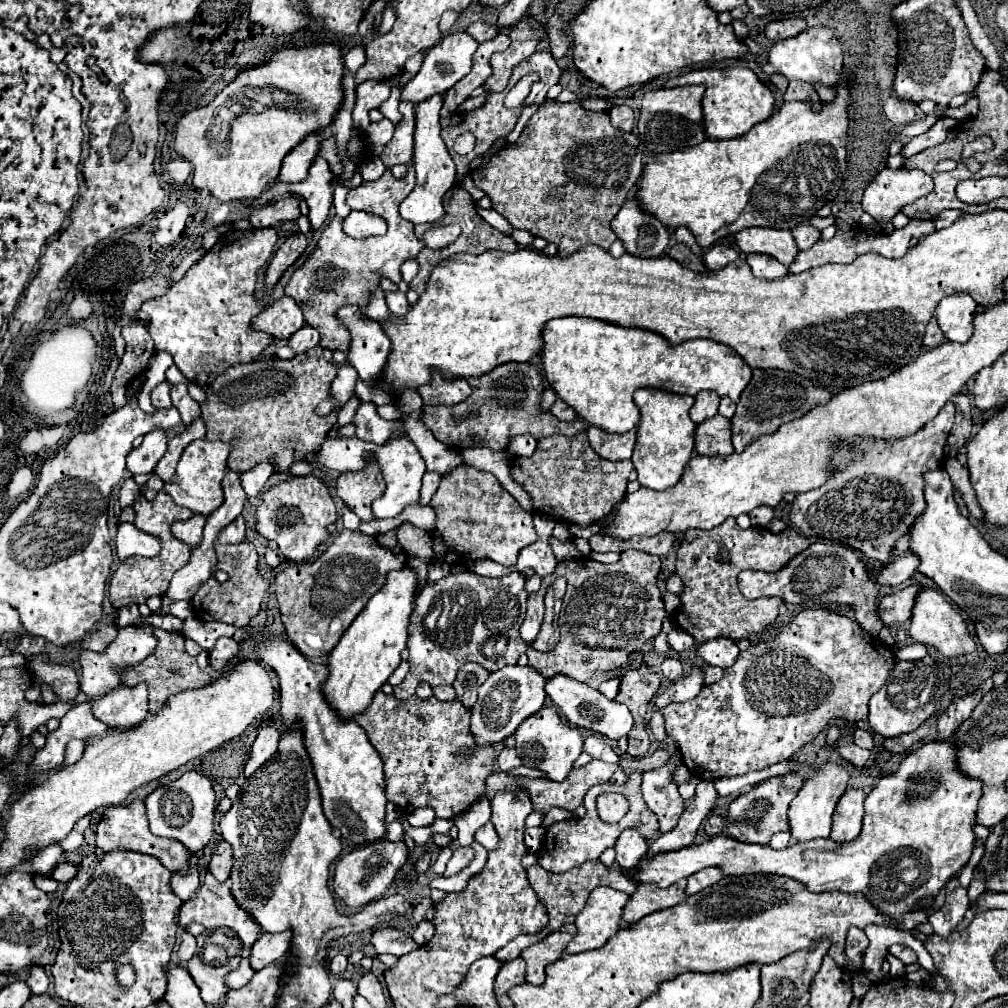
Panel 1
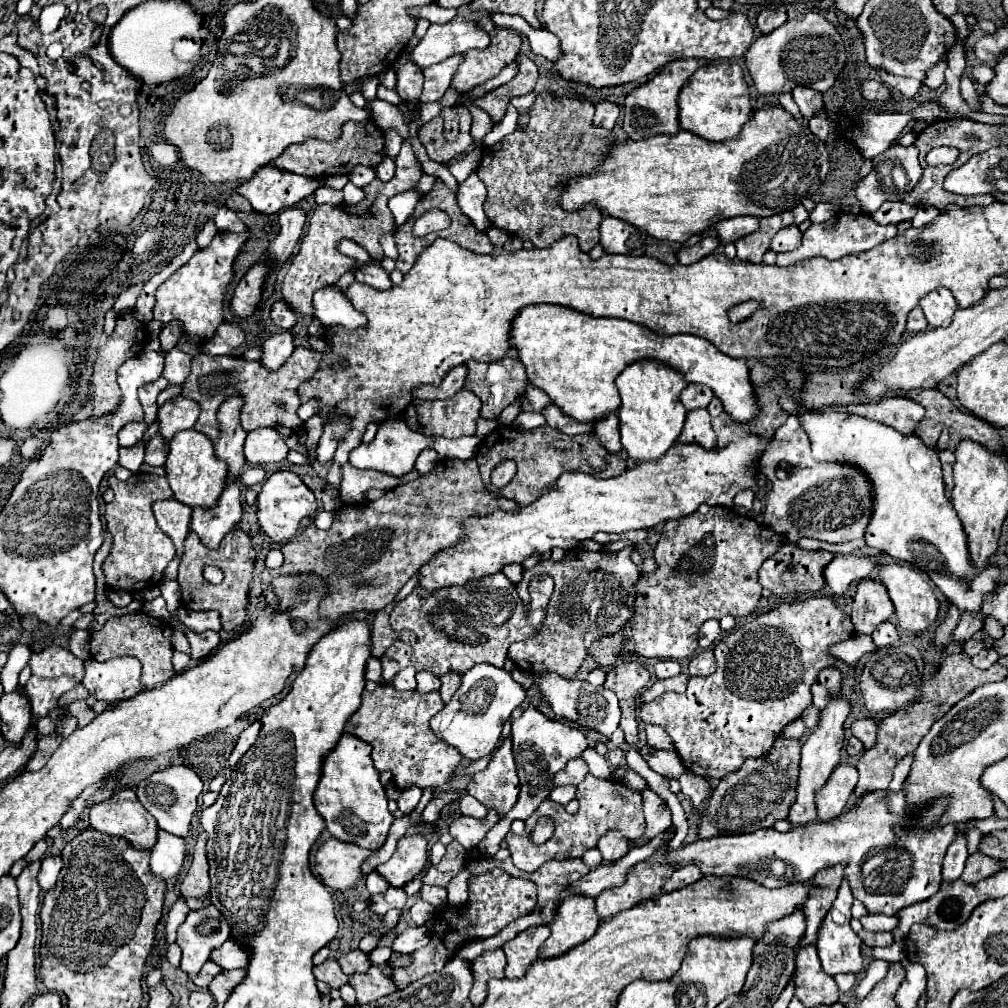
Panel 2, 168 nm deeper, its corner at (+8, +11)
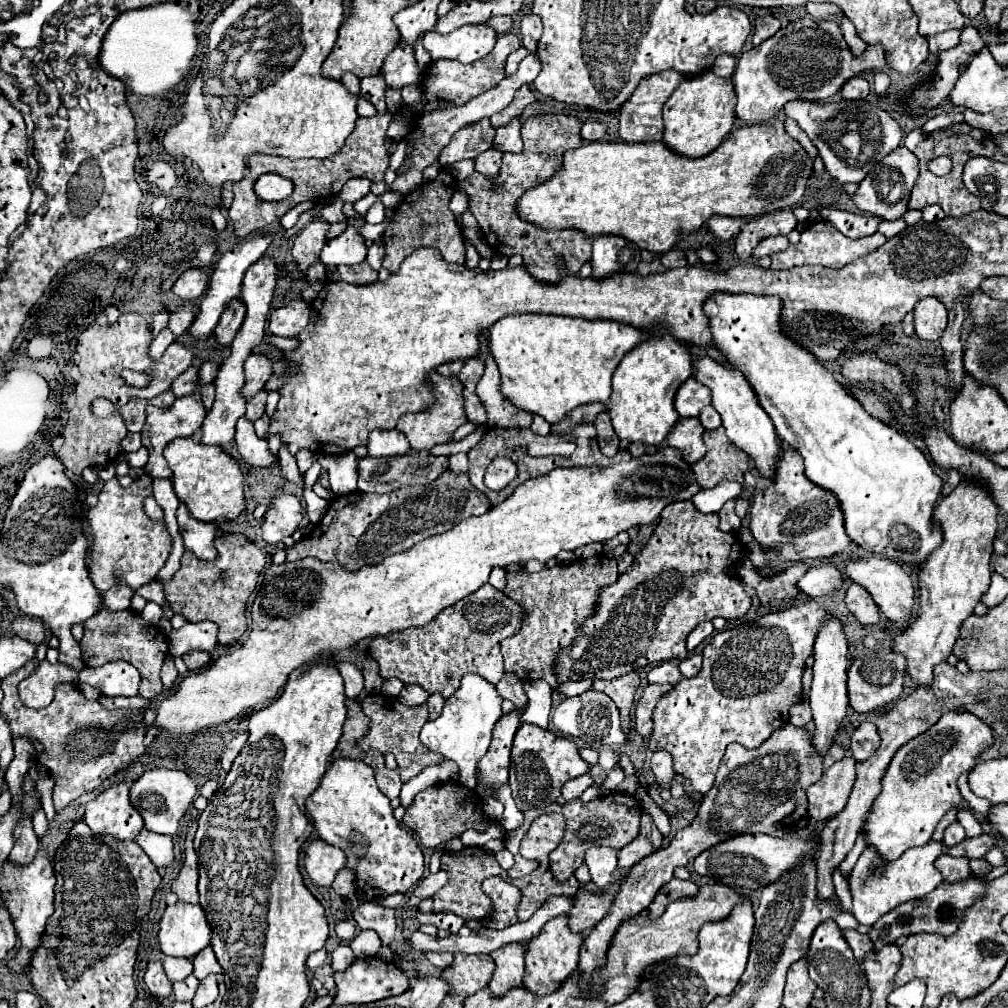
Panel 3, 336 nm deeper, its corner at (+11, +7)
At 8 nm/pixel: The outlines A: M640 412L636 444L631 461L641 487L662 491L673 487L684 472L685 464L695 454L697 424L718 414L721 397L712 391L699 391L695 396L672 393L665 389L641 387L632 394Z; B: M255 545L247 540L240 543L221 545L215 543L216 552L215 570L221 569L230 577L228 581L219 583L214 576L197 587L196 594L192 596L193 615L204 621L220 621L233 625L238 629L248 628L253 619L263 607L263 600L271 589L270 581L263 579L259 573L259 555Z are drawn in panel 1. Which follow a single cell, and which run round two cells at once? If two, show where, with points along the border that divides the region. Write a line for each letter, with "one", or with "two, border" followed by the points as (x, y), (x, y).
A: two, border (695, 396), (688, 413), (689, 417), (696, 424)
B: one

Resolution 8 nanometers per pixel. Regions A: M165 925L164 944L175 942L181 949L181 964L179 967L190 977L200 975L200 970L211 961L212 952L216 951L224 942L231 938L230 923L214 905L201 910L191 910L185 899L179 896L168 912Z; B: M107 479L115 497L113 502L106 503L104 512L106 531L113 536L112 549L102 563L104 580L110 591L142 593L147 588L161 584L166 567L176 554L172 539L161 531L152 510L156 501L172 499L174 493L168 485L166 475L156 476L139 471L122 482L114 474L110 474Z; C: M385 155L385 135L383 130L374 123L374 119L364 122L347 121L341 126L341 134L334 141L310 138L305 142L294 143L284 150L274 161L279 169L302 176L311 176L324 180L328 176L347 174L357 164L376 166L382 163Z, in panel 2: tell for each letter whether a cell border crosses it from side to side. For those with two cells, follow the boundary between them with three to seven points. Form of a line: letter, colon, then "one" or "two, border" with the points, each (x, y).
A: two, border (191, 910), (178, 926), (175, 941)
B: one
C: one

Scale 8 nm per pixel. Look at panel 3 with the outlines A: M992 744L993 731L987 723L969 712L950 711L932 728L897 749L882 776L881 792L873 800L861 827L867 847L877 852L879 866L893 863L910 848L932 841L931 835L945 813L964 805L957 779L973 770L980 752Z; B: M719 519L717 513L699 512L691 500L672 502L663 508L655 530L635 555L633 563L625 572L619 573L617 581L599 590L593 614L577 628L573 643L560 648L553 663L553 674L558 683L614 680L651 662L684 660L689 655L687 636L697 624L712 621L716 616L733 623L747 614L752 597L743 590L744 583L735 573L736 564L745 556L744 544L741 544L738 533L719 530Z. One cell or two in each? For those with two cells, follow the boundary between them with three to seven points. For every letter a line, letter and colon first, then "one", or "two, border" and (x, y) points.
A: one
B: one

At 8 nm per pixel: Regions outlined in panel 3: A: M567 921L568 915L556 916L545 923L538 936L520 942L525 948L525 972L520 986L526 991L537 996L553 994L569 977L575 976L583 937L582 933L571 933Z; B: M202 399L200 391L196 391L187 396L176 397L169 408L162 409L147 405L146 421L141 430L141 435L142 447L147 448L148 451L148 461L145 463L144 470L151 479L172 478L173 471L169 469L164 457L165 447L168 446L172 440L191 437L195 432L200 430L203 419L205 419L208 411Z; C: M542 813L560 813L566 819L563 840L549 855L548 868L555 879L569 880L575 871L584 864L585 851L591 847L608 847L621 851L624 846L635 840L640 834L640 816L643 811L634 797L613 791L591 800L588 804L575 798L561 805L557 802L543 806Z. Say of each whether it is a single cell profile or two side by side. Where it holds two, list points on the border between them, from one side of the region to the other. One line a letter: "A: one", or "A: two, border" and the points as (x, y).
A: one
B: one
C: one

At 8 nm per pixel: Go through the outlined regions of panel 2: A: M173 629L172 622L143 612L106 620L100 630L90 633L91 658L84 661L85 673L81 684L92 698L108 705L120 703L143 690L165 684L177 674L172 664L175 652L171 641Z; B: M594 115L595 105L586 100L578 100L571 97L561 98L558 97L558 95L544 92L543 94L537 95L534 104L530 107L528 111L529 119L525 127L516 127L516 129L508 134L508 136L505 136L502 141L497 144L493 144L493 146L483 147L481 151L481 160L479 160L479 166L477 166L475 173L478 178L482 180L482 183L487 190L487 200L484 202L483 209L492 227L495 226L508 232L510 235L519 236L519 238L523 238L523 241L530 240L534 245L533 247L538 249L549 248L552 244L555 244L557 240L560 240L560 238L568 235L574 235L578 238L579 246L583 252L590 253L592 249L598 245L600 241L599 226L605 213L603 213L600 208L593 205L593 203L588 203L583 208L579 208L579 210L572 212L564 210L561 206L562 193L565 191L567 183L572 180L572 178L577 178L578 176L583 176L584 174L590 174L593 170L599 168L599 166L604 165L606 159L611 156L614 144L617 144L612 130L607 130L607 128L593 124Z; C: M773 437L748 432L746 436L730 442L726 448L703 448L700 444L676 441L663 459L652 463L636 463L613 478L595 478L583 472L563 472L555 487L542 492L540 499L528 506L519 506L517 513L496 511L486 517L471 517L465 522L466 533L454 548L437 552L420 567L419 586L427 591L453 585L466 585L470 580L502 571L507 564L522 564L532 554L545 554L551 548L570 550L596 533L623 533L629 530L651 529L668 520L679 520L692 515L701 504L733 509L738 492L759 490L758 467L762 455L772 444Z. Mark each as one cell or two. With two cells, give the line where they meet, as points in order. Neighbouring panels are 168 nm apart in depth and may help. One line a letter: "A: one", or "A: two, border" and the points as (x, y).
A: two, border (91, 658), (105, 661), (118, 656), (133, 656), (140, 663), (140, 682), (144, 689)
B: one
C: one

